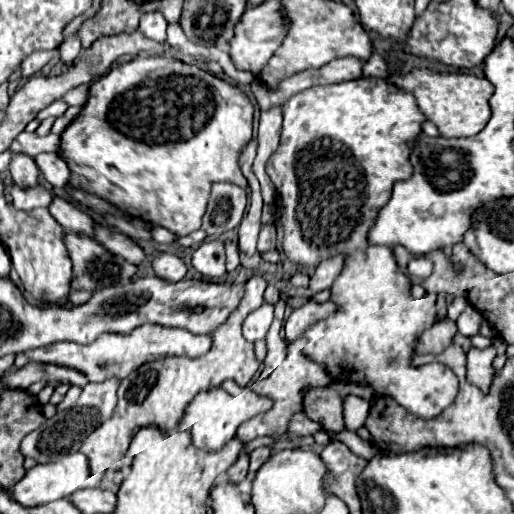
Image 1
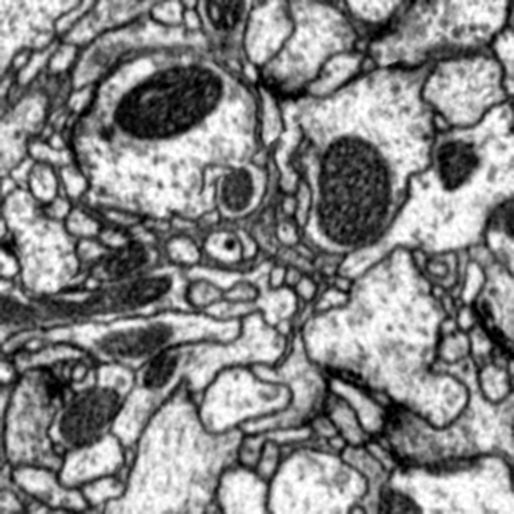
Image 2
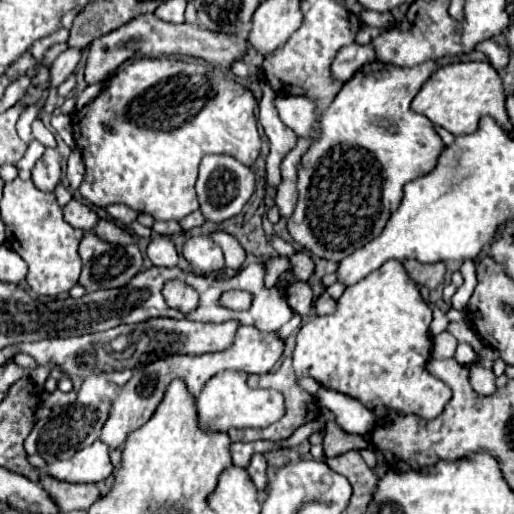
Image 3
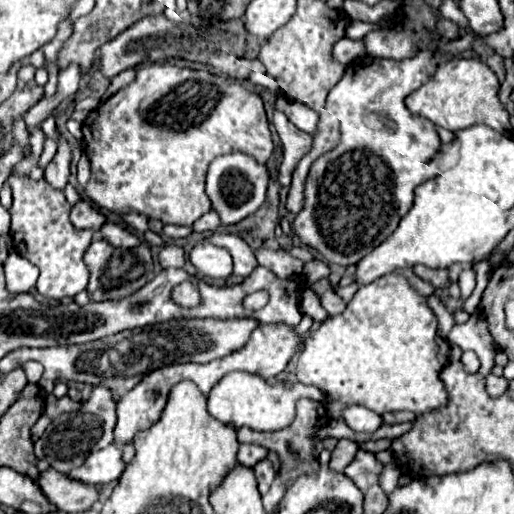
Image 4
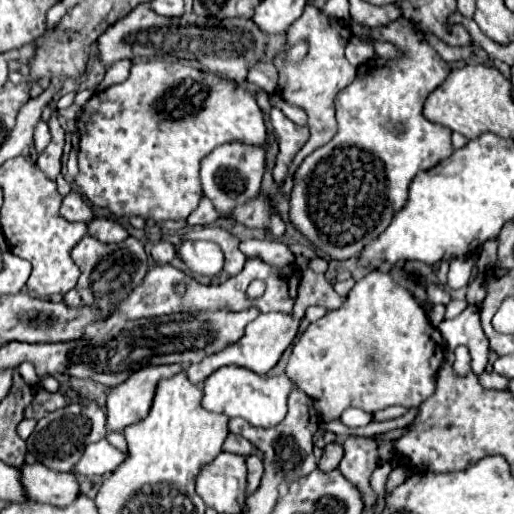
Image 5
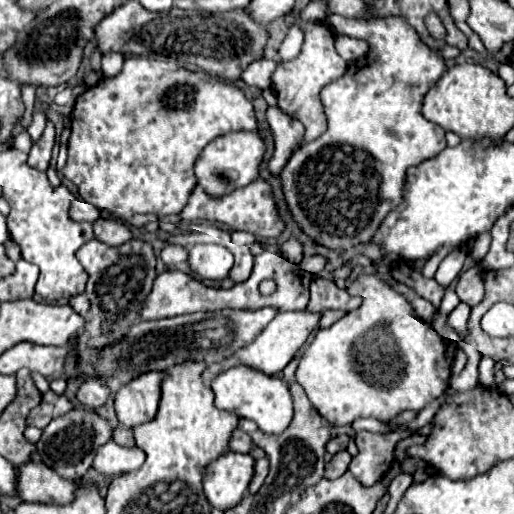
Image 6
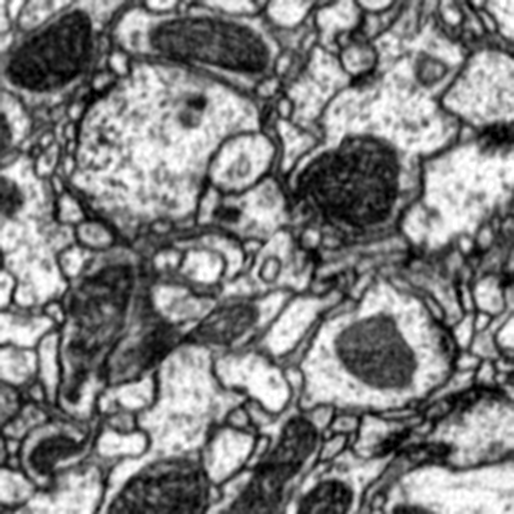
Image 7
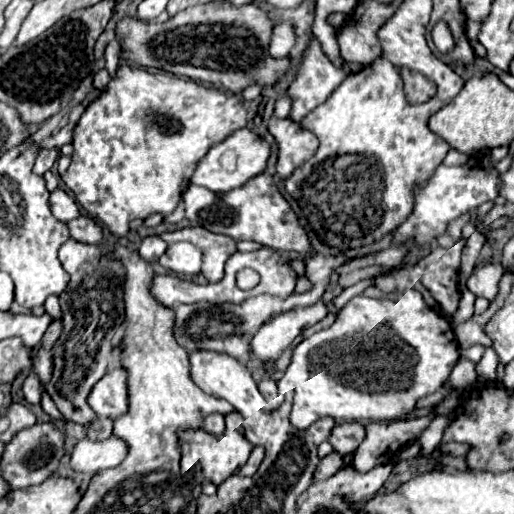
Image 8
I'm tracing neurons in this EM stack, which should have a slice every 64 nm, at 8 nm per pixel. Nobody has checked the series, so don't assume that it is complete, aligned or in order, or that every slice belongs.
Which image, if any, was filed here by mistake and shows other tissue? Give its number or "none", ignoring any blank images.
none

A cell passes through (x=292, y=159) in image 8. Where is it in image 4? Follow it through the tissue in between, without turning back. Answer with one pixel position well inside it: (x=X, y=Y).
(x=296, y=143)

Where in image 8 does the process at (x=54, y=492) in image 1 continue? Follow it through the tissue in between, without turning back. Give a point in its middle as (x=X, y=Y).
(x=90, y=457)

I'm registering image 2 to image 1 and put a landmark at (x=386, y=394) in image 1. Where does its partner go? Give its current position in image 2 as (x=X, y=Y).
(x=399, y=400)

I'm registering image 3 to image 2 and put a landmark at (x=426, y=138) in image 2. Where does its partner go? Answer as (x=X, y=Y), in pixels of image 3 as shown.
(x=421, y=145)

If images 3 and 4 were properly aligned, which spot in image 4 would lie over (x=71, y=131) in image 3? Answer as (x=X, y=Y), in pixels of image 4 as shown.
(x=80, y=135)

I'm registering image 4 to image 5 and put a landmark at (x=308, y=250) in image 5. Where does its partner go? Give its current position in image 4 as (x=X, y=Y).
(x=317, y=254)

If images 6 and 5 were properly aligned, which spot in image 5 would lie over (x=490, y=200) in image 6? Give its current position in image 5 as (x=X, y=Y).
(x=499, y=203)

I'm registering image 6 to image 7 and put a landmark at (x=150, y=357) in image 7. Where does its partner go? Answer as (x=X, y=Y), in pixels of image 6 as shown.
(x=161, y=349)

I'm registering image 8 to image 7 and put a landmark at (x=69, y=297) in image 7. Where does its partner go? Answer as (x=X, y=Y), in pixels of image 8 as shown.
(x=71, y=291)

